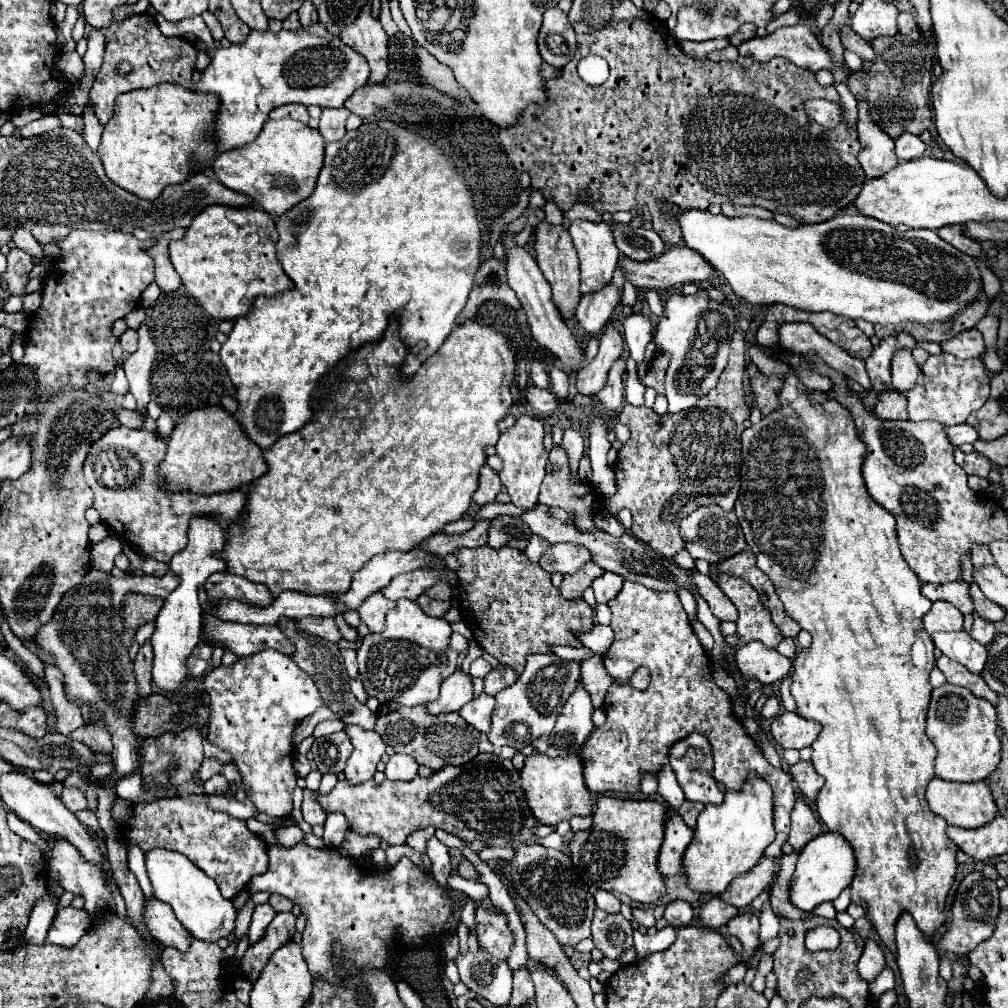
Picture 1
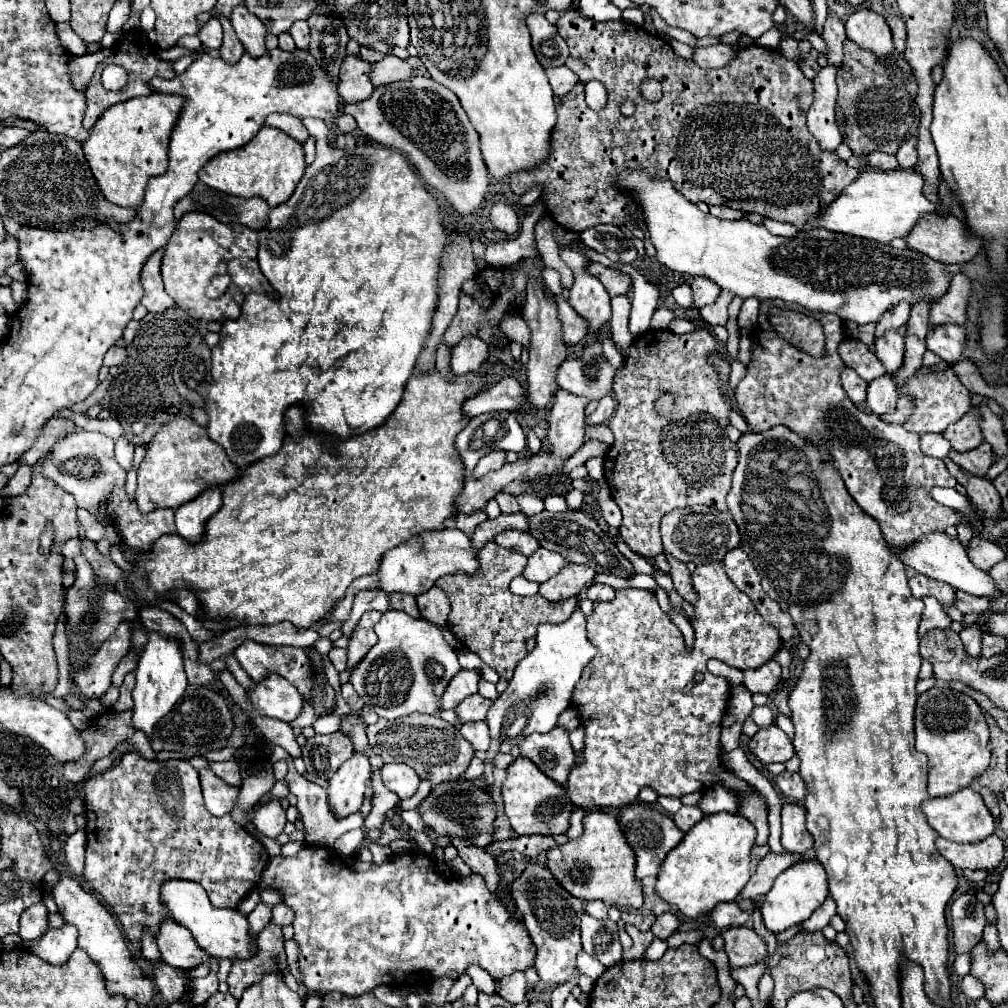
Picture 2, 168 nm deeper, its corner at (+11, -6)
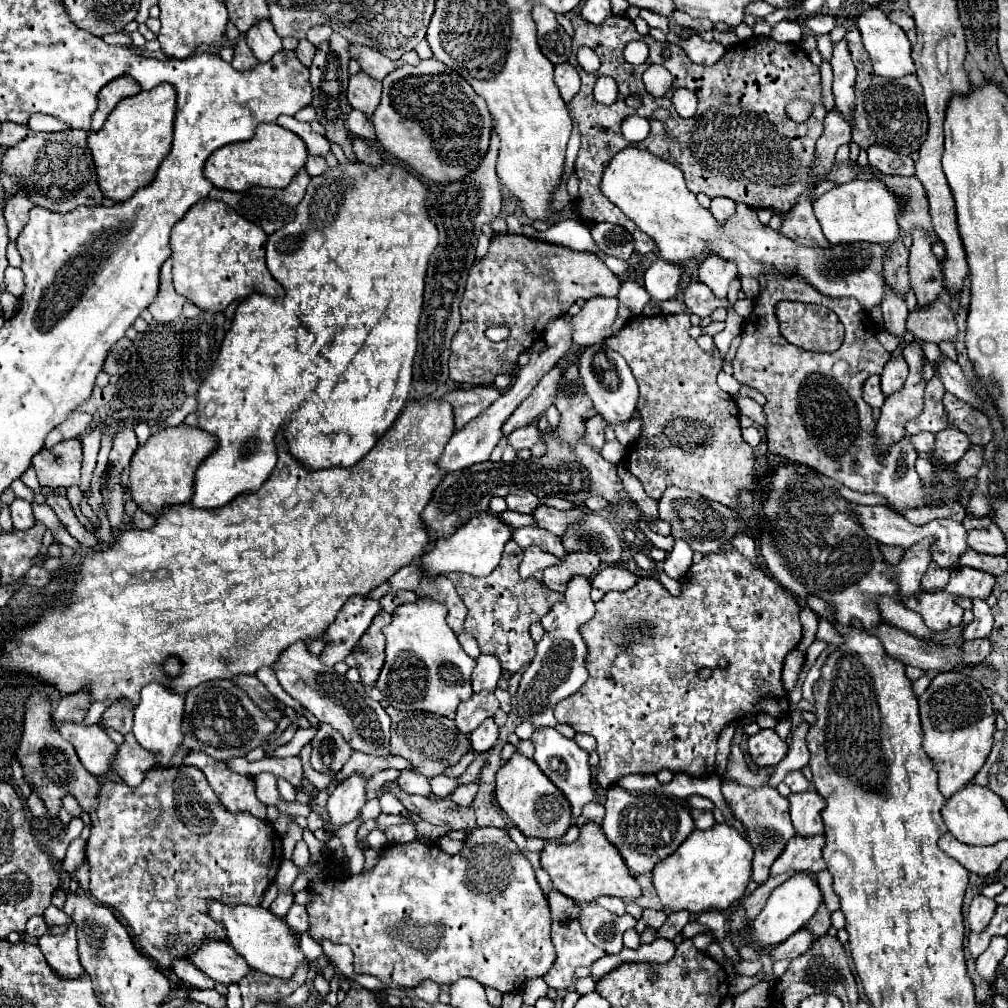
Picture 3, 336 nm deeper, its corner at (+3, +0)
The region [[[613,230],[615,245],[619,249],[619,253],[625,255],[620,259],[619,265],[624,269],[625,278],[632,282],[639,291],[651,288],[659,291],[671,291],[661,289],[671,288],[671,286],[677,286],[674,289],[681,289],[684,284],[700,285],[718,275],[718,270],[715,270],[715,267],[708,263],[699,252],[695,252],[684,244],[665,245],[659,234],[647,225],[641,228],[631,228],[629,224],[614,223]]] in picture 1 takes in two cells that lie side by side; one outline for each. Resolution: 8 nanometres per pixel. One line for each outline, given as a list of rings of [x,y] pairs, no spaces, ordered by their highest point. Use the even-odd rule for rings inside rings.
[[[614,223],[613,230],[615,245],[619,253],[630,260],[650,261],[666,253],[667,245],[663,243],[659,234],[647,225],[641,228],[631,228],[629,224]]]
[[[684,244],[667,246],[666,253],[650,261],[638,262],[623,257],[620,259],[619,265],[624,269],[625,278],[629,280],[629,282],[632,282],[639,291],[651,288],[659,291],[671,291],[661,289],[671,288],[671,286],[677,286],[677,288],[674,289],[681,289],[684,284],[696,283],[700,285],[702,282],[718,275],[718,270],[715,270],[715,267],[708,263],[706,258],[703,258],[703,255],[695,252],[695,250],[692,250]]]

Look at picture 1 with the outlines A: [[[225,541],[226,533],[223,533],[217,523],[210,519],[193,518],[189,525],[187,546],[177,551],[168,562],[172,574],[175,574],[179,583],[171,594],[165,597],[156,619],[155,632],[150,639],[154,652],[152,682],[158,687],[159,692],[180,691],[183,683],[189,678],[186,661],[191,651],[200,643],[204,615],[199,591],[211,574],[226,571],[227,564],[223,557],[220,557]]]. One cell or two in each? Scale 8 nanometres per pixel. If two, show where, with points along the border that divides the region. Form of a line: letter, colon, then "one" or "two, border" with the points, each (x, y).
A: one

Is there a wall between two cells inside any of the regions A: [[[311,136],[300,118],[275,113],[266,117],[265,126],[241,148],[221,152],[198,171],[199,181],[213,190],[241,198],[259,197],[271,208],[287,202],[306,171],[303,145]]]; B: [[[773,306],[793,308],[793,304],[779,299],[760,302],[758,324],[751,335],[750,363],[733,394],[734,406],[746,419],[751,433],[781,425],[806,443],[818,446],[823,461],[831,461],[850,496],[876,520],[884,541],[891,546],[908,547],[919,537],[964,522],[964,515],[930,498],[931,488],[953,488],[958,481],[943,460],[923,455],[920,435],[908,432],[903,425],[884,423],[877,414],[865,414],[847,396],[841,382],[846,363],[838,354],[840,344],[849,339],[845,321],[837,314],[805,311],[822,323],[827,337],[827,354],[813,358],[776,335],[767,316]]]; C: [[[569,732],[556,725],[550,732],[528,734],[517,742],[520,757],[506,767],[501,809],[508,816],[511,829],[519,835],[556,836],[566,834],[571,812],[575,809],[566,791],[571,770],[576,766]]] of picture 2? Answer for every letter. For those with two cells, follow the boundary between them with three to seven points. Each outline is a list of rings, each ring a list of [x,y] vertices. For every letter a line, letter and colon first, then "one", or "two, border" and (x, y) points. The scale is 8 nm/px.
A: two, border (265, 125), (287, 133), (302, 145)
B: one
C: two, border (520, 757), (527, 757), (555, 783), (565, 787)

